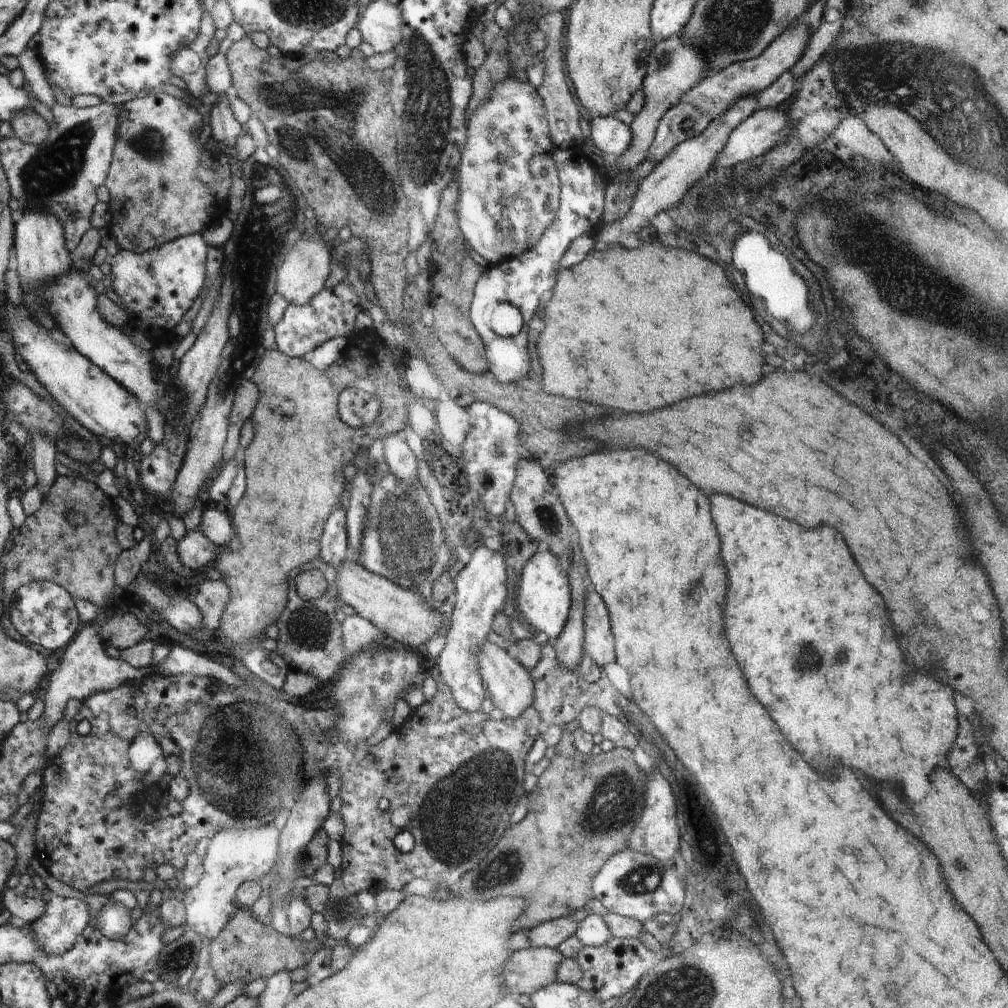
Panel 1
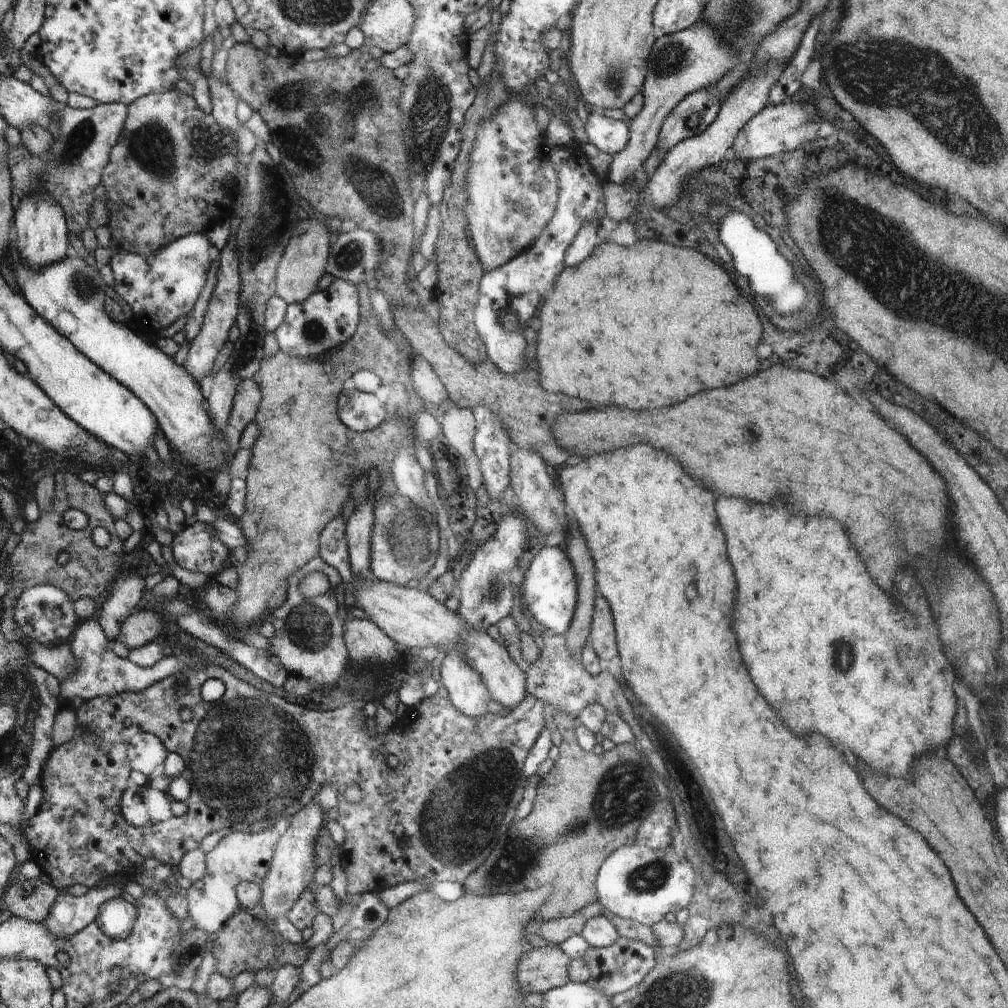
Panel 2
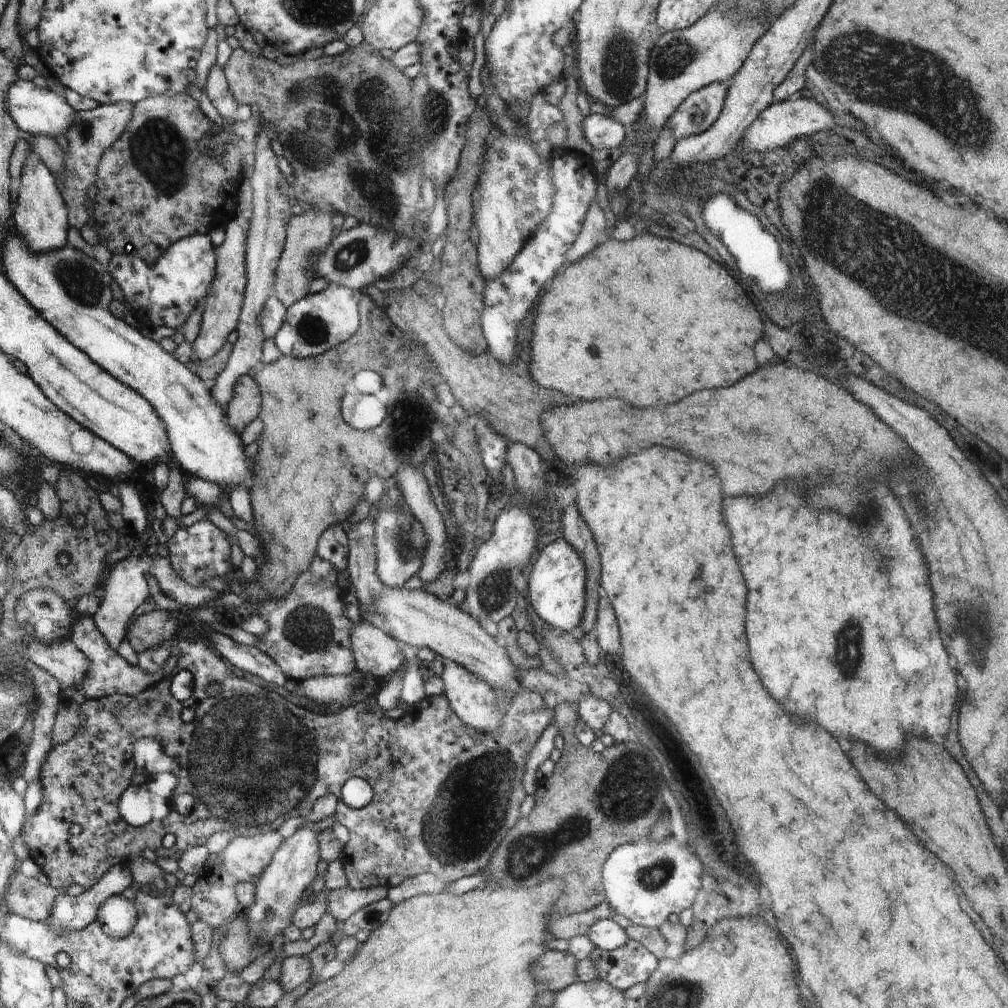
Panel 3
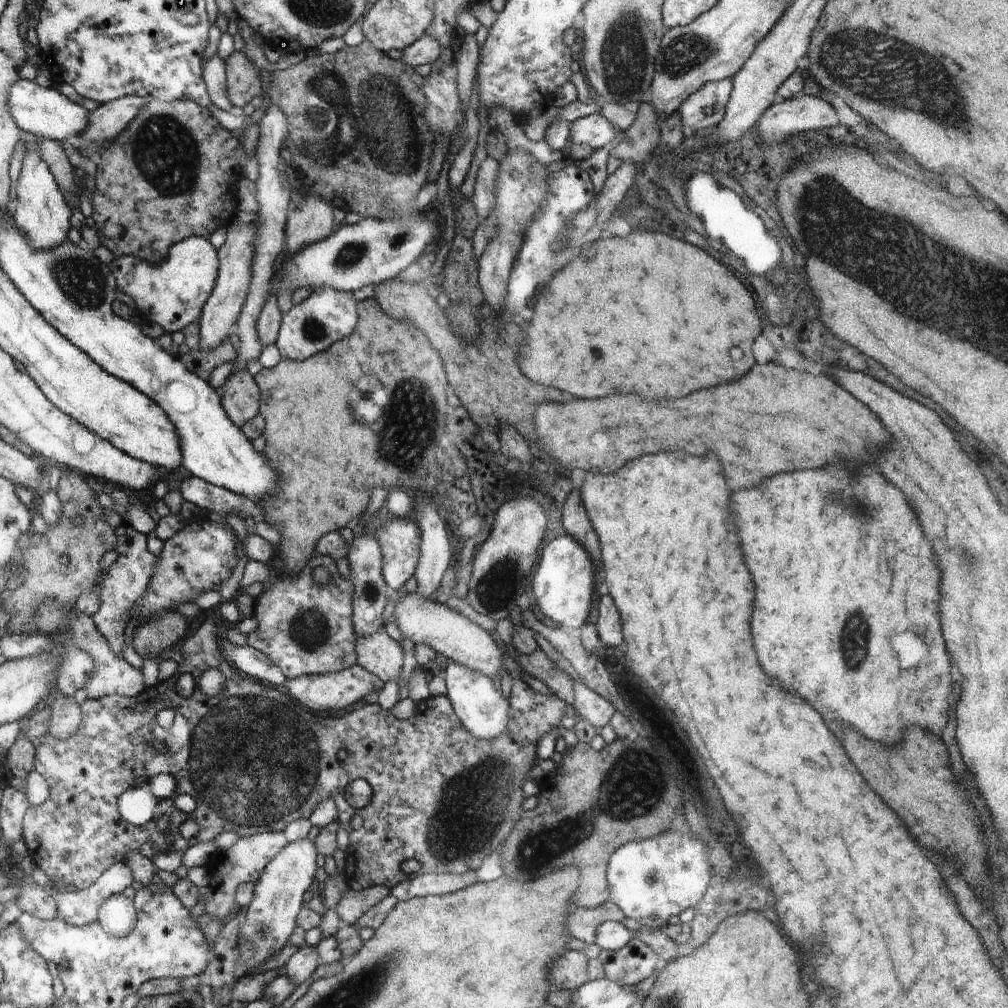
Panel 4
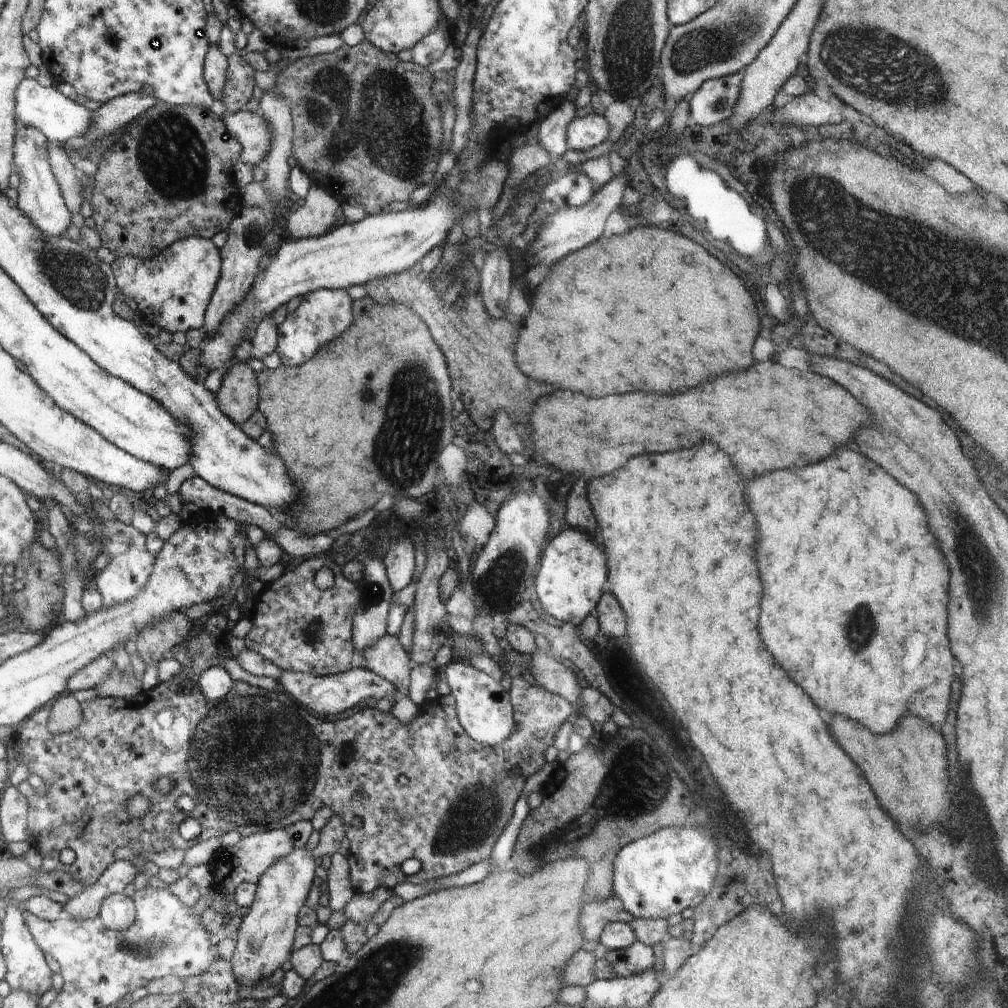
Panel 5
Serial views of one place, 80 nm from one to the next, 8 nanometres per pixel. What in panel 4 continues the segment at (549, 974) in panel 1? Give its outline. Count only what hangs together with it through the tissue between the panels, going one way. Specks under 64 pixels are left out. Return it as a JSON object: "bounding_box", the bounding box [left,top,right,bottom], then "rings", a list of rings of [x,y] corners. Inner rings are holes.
{"bounding_box":[552,951,589,990],"rings":[[[581,951],[566,952],[558,964],[554,964],[554,974],[552,974],[552,984],[557,990],[574,990],[589,982],[586,964],[589,958]]]}

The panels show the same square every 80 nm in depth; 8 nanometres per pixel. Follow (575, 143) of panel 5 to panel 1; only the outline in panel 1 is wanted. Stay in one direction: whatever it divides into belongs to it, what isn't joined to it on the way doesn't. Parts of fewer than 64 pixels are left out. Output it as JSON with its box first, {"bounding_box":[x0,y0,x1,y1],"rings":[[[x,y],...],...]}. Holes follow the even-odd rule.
{"bounding_box":[588,115,633,157],"rings":[[[612,115],[589,117],[589,125],[588,140],[595,145],[598,152],[619,157],[629,150],[633,140],[630,126]]]}

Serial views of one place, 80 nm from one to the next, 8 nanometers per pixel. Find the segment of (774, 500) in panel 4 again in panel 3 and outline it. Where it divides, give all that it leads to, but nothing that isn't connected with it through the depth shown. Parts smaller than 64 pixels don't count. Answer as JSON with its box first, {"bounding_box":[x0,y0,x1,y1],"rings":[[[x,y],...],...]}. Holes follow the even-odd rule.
{"bounding_box":[722,482,956,754],"rings":[[[798,482],[782,484],[778,492],[770,492],[770,496],[736,496],[736,498],[726,498],[726,504],[722,504],[722,514],[726,516],[726,524],[730,524],[730,532],[734,532],[734,546],[738,552],[738,562],[742,564],[742,572],[746,572],[746,584],[750,584],[750,604],[746,604],[748,616],[746,616],[746,636],[750,640],[750,656],[754,660],[754,670],[758,676],[762,676],[762,682],[766,688],[770,688],[770,694],[782,702],[782,682],[792,682],[786,698],[786,706],[794,708],[794,714],[818,722],[822,728],[826,728],[832,736],[848,736],[856,738],[868,746],[872,746],[876,752],[882,754],[896,754],[898,750],[904,748],[904,740],[908,734],[916,736],[942,736],[948,730],[950,722],[950,712],[954,710],[954,700],[956,700],[956,680],[954,672],[948,666],[948,654],[946,648],[942,646],[940,630],[936,624],[934,608],[932,608],[932,592],[930,586],[924,584],[930,580],[928,568],[924,564],[924,556],[914,542],[910,522],[902,514],[902,508],[894,494],[890,492],[888,486],[884,484],[872,484],[870,496],[874,498],[878,506],[878,518],[870,520],[868,524],[862,524],[862,528],[848,518],[840,516],[838,512],[832,510],[816,510],[806,500],[802,498],[802,490]],[[882,532],[882,546],[878,544],[878,538],[872,540],[874,534]]]}

